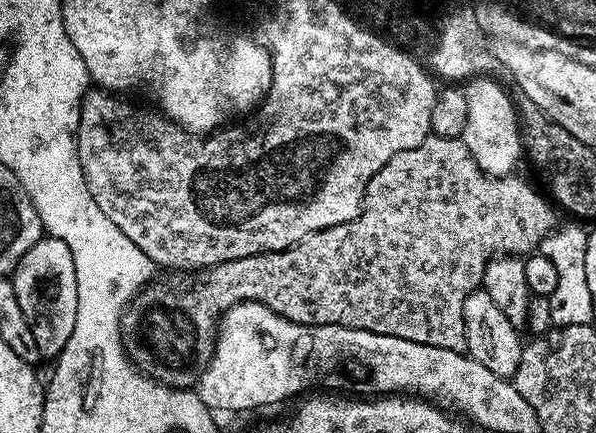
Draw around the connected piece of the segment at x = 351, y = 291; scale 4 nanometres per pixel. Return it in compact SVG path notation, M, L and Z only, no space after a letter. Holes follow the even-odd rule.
M431 136L426 139L424 144L420 144L416 148L408 148L404 152L392 156L392 160L388 160L388 164L384 164L384 168L380 168L380 172L376 172L376 176L372 176L362 201L362 210L351 222L336 224L332 228L312 232L307 238L300 240L287 250L273 250L270 254L253 254L252 256L244 256L240 260L225 262L219 266L203 268L193 276L187 277L190 279L187 280L186 286L180 287L175 294L167 296L166 310L150 310L142 318L140 311L134 310L135 308L127 309L122 315L122 326L126 328L130 326L130 330L134 334L142 333L150 337L150 351L142 358L143 364L147 366L145 369L147 371L159 369L157 377L165 385L181 388L190 388L197 383L198 375L206 369L207 362L214 354L216 327L219 325L223 313L237 302L259 302L272 308L274 313L305 326L340 324L344 328L371 330L384 336L400 336L400 340L412 340L416 344L424 344L425 346L465 351L466 325L462 319L464 300L468 300L471 292L481 287L484 268L489 264L491 258L529 255L541 247L542 239L546 238L556 226L556 221L554 222L555 207L548 201L547 195L545 193L542 195L532 183L525 182L524 179L518 177L494 178L482 170L480 164L472 156L470 149L466 147L465 141L457 138ZM174 314L179 314L182 318L178 318L174 322ZM162 362L171 362L174 366L162 366Z

